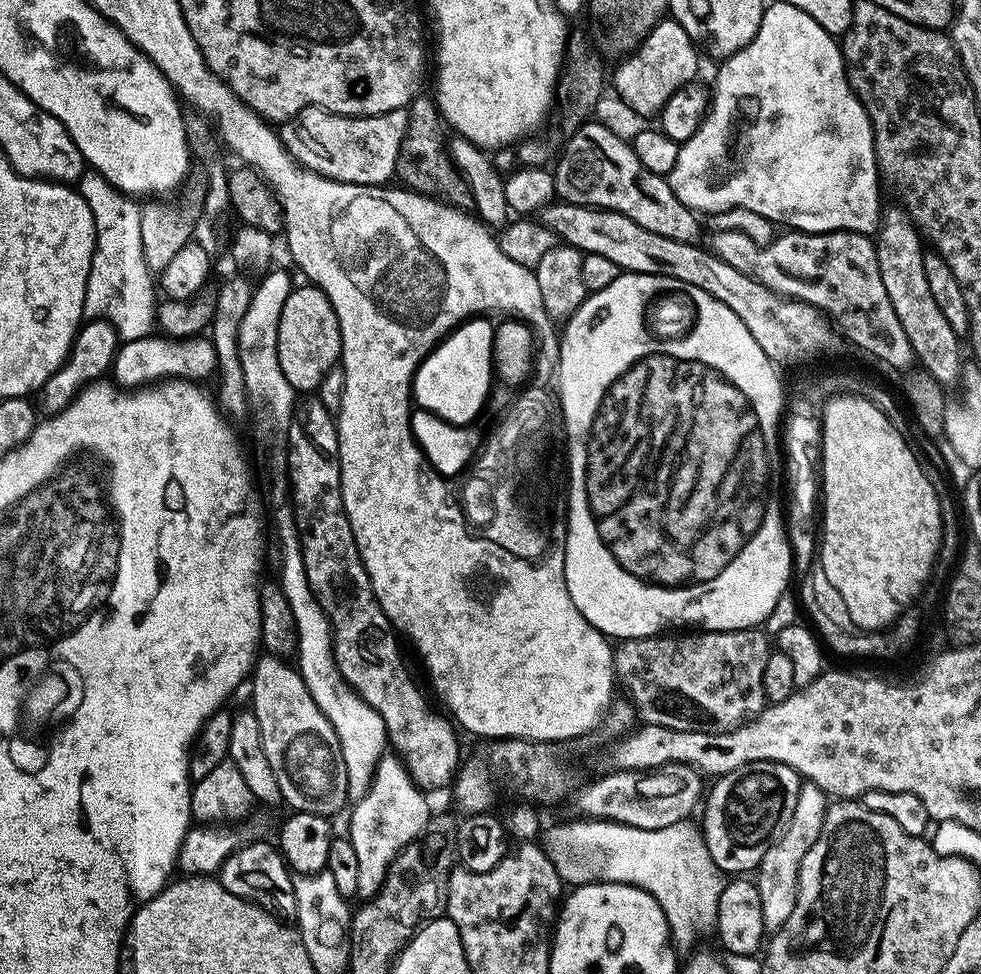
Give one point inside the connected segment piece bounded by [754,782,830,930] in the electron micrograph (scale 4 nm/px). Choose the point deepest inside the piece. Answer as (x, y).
(778, 876)

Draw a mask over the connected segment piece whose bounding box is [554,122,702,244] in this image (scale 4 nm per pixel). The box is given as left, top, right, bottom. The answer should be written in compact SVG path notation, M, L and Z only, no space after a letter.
M584 122L567 137L568 145L560 156L560 161L554 167L556 177L556 196L566 204L585 204L587 208L605 208L618 214L626 214L638 226L646 226L646 230L654 230L654 234L662 234L662 238L674 238L674 242L700 244L702 220L697 213L692 212L678 198L674 198L674 190L670 190L665 177L654 174L638 162L638 154L634 154L631 143L623 140L616 132L611 132L604 124Z

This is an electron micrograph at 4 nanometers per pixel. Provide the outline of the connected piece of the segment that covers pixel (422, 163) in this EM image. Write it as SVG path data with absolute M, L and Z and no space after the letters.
M426 94L416 96L408 105L406 134L396 163L395 179L411 191L421 195L443 199L456 204L460 198L471 199L472 192L468 181L462 176L452 161L448 151L448 138L445 138L446 125L433 97Z

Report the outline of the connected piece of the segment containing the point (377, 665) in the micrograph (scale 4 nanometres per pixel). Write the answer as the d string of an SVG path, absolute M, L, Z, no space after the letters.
M318 398L301 399L292 413L288 427L288 479L306 578L332 623L332 651L337 655L340 673L374 710L378 710L386 726L389 745L398 753L412 781L422 790L447 789L462 763L457 729L443 711L435 712L428 705L427 698L412 681L400 657L401 641L382 606L378 606L344 513L336 421Z

